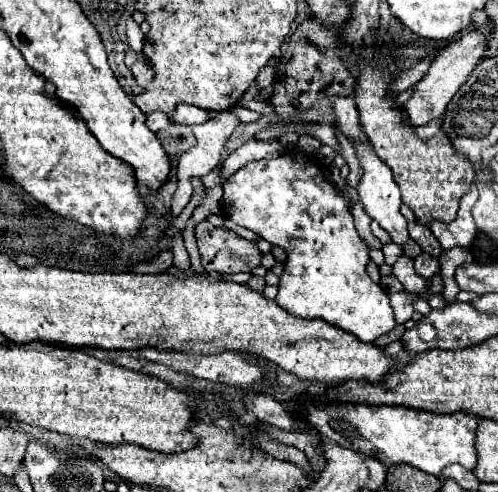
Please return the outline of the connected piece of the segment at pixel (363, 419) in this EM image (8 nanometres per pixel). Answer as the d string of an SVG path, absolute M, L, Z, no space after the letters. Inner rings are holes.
M304 402L304 418L322 438L350 448L364 456L376 458L386 468L392 464L410 464L422 472L438 476L448 464L462 464L464 468L476 468L476 430L478 416L466 412L432 414L406 406L370 406L370 404L312 404Z

